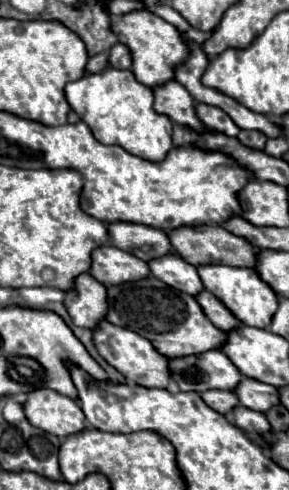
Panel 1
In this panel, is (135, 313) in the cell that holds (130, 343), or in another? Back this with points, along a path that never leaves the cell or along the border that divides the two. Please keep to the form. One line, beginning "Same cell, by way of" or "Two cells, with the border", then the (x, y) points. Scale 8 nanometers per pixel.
Two cells, with the border (106, 321), (127, 330), (133, 330), (134, 333), (146, 338), (146, 341), (149, 341), (150, 345), (153, 345), (157, 352)

